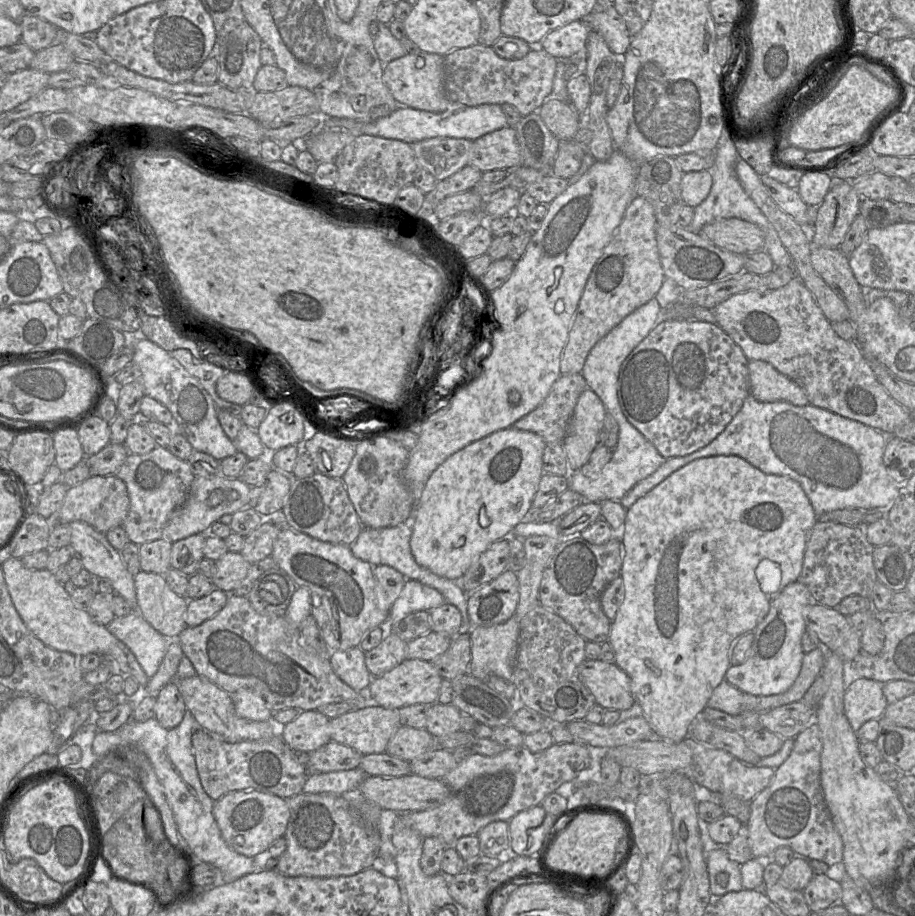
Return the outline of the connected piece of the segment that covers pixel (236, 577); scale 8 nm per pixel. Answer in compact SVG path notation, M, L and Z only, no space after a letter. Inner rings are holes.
M227 552L216 563L216 573L211 579L215 588L232 593L246 577L251 564L240 552Z

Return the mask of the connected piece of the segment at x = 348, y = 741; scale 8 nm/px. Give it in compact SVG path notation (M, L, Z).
M378 705L355 708L331 719L329 725L331 741L349 746L362 755L384 753L389 740L401 726L399 709L386 709Z

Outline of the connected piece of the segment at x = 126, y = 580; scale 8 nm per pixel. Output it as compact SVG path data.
M73 521L69 523L68 526L71 532L70 548L74 555L77 555L81 559L83 568L91 574L108 579L112 584L114 593L122 596L133 608L133 611L136 611L137 596L134 585L134 575L131 574L124 565L120 551L111 546L105 533L97 531L83 521Z

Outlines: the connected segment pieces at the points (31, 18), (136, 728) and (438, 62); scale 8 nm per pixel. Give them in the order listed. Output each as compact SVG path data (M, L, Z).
M25 14L20 21L21 42L37 52L54 43L59 28L52 23L31 14Z
M186 711L183 721L173 729L163 728L155 718L137 723L129 721L114 732L99 732L93 742L93 751L97 758L103 758L106 752L118 752L129 756L141 751L150 760L154 771L140 774L140 785L158 806L163 823L174 815L178 832L198 862L206 862L217 867L224 883L233 882L255 871L255 860L238 854L228 847L213 816L215 801L212 800L201 784L192 736L199 727L190 711Z
M424 51L411 52L384 64L383 80L400 107L443 112L450 103L444 86L444 56Z

